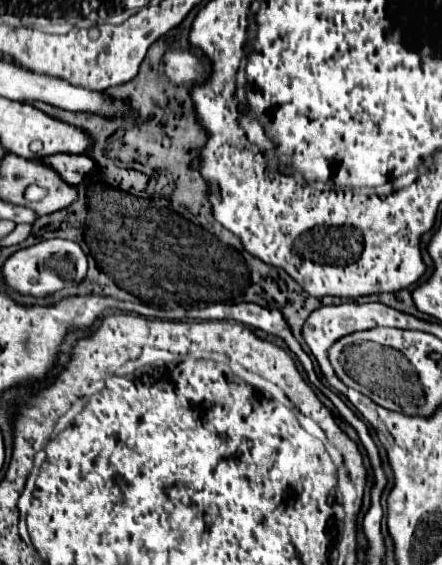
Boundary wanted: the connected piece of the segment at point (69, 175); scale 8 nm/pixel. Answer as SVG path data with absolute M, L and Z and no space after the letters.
M51 155L51 159L41 159L41 163L47 163L69 185L79 185L83 183L83 173L97 171L95 163L85 155Z

